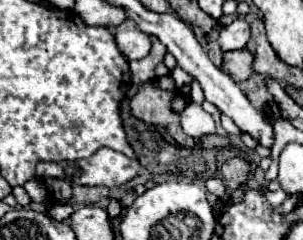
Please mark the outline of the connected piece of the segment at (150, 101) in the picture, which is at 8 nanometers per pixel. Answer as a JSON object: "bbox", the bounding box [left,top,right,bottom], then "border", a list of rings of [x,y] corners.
{"bbox":[131,83,199,147],"border":[[[143,83],[139,93],[131,99],[131,113],[151,125],[161,125],[169,131],[169,135],[183,147],[195,147],[199,139],[183,133],[179,125],[179,115],[169,109],[173,93],[157,89],[153,83]]]}

